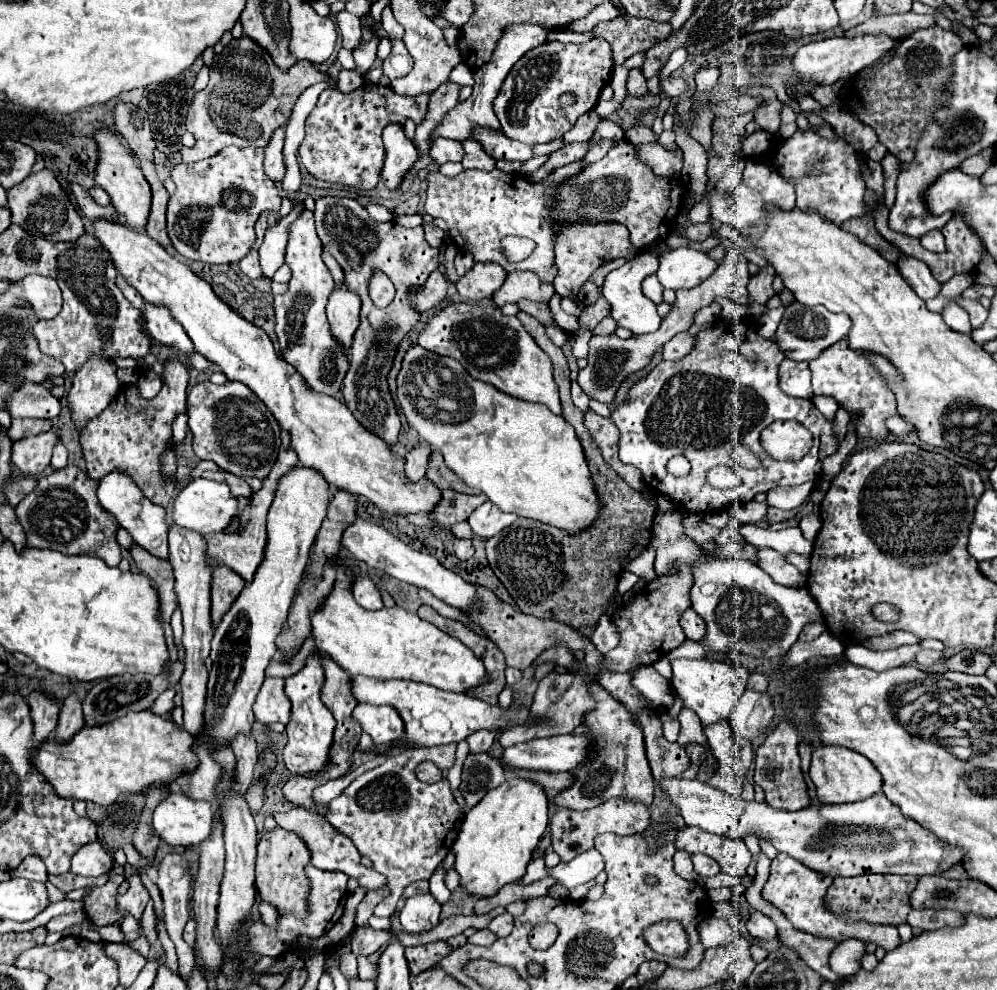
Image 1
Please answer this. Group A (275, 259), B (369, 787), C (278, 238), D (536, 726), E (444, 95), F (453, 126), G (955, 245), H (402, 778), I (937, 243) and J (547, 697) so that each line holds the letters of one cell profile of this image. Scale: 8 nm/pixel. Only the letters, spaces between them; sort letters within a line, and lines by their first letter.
A C
B H
D J
E
F
G
I

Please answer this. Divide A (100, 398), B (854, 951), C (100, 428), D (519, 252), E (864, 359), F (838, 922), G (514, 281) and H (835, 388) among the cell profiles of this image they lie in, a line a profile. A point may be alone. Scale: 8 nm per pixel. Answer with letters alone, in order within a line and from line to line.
A
B
C
D
E H
F
G

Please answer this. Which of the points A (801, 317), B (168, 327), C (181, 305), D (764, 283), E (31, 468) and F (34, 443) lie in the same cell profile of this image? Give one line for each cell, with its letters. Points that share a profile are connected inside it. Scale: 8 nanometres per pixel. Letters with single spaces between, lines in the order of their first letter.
A
B
C
D
E F

